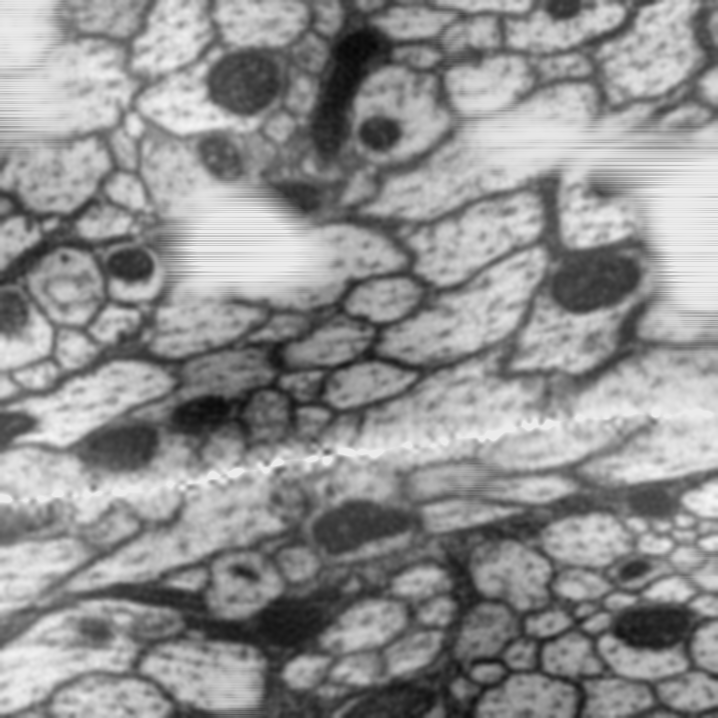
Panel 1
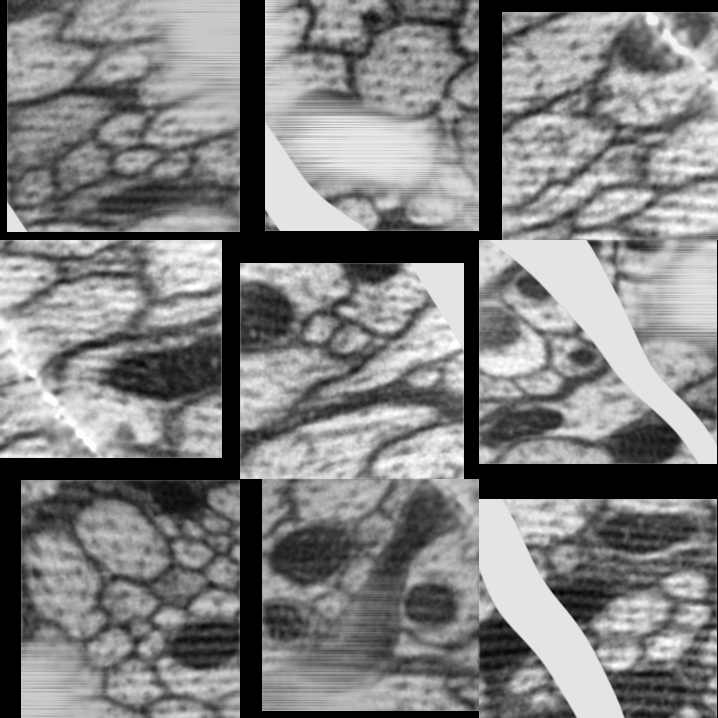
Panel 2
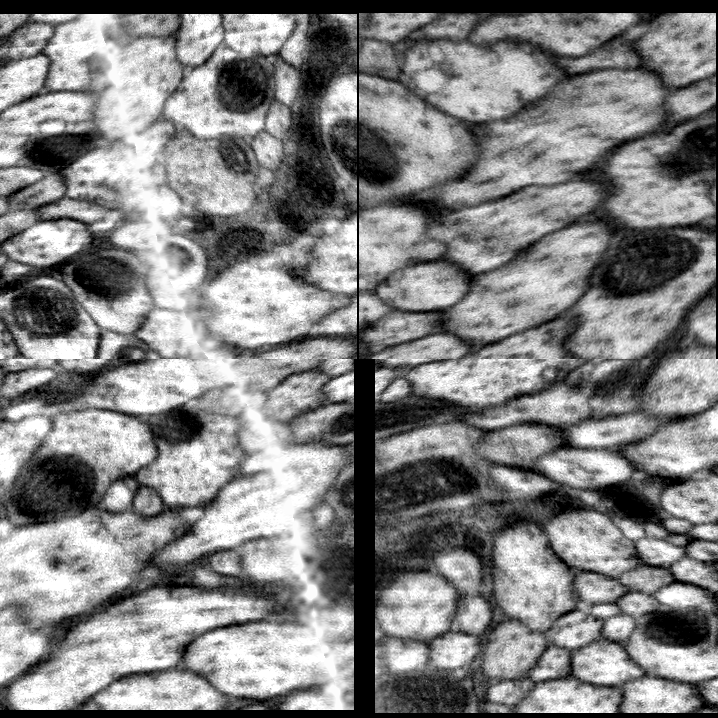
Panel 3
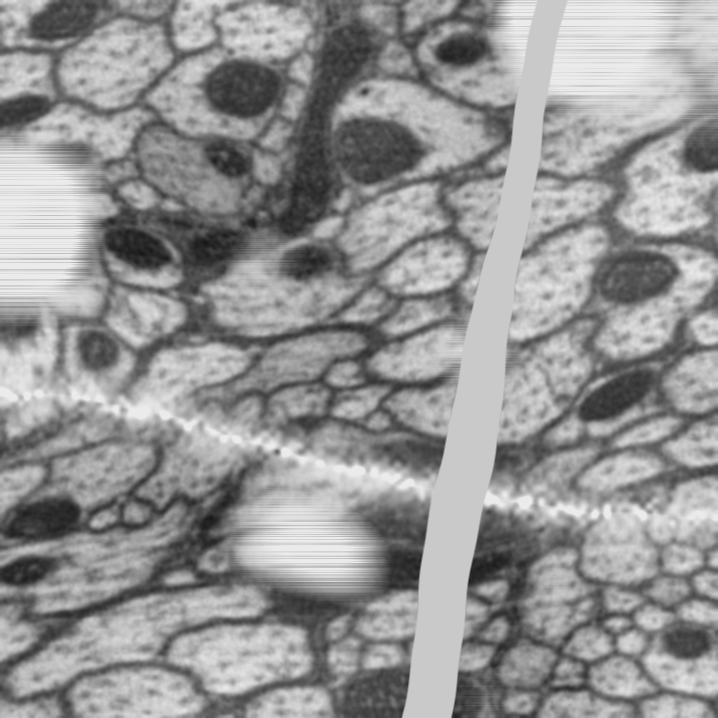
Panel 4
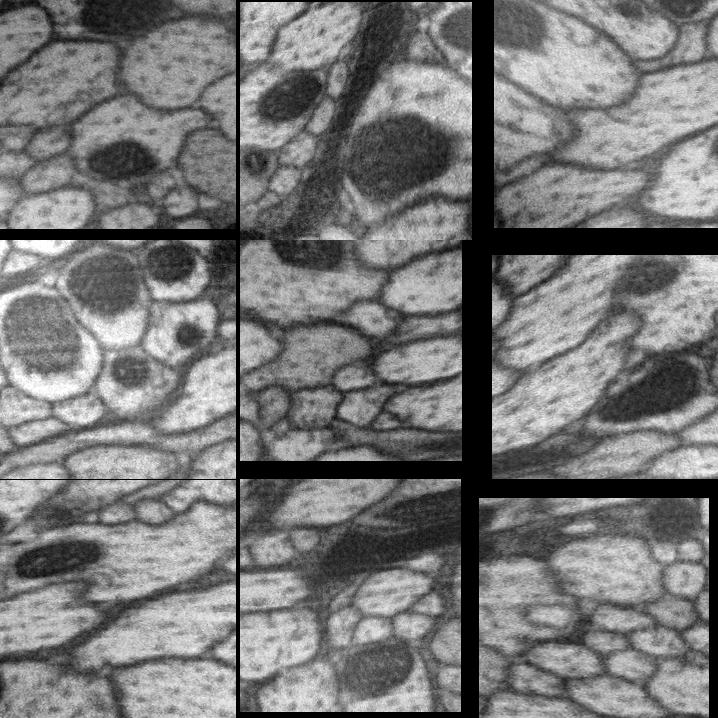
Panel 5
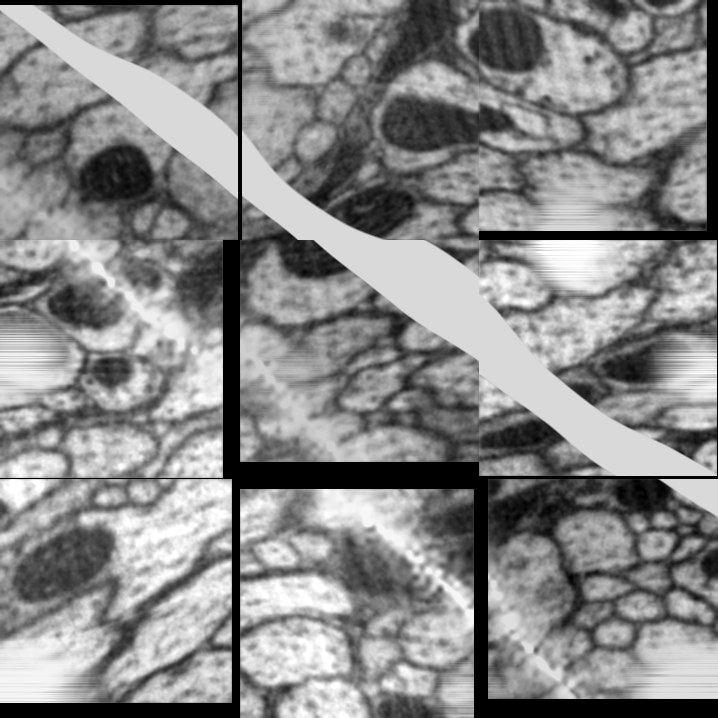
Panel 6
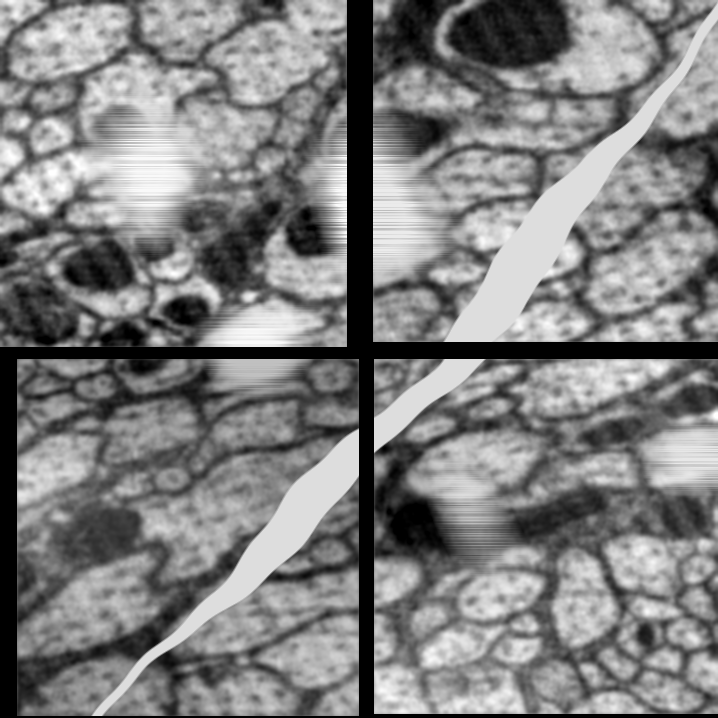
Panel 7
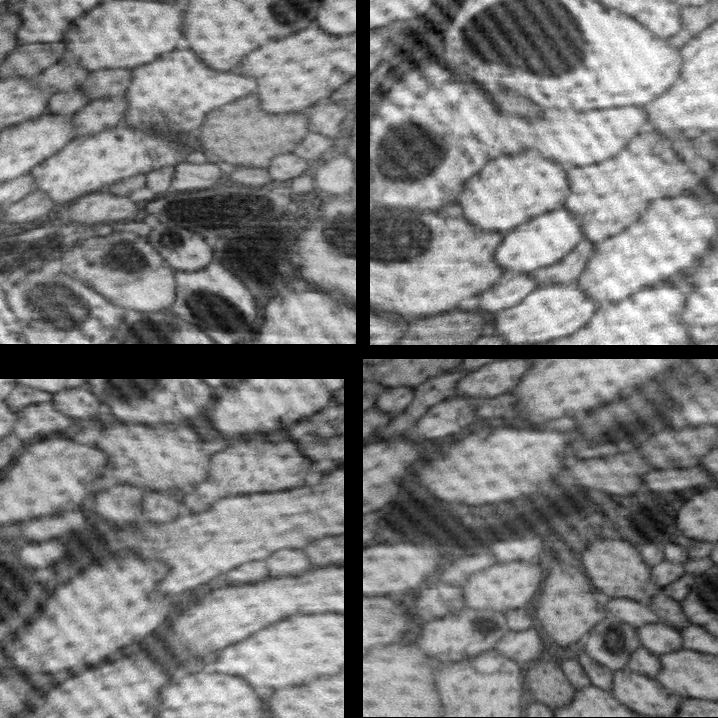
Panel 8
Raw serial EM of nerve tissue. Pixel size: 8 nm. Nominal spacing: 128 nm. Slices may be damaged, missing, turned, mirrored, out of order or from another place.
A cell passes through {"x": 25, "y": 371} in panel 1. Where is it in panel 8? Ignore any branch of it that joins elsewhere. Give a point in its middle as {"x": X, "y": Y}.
{"x": 80, "y": 403}

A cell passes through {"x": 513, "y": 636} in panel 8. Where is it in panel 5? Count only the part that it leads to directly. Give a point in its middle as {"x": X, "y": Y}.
{"x": 409, "y": 625}

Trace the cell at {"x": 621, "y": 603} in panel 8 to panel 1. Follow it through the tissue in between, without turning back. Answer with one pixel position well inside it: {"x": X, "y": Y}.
{"x": 575, "y": 585}

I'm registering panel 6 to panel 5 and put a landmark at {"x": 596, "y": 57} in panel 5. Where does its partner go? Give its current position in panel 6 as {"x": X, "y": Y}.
{"x": 572, "y": 59}

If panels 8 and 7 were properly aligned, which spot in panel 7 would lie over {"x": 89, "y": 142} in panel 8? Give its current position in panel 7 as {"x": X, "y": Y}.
{"x": 62, "y": 147}

